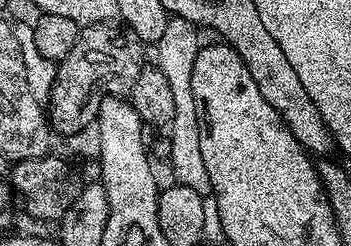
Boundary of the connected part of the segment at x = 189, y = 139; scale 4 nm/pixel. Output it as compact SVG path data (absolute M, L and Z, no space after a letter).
M171 17L168 25L164 25L164 37L160 37L160 41L156 44L156 51L158 51L156 65L164 73L168 85L172 89L172 97L176 100L176 113L168 125L168 132L170 131L170 171L174 174L173 182L188 185L188 189L196 189L196 193L205 195L210 191L210 178L208 177L208 168L204 165L204 156L200 154L200 125L196 117L196 97L192 97L192 65L196 65L196 53L200 46L198 34L200 31L195 24L189 23L187 19Z

